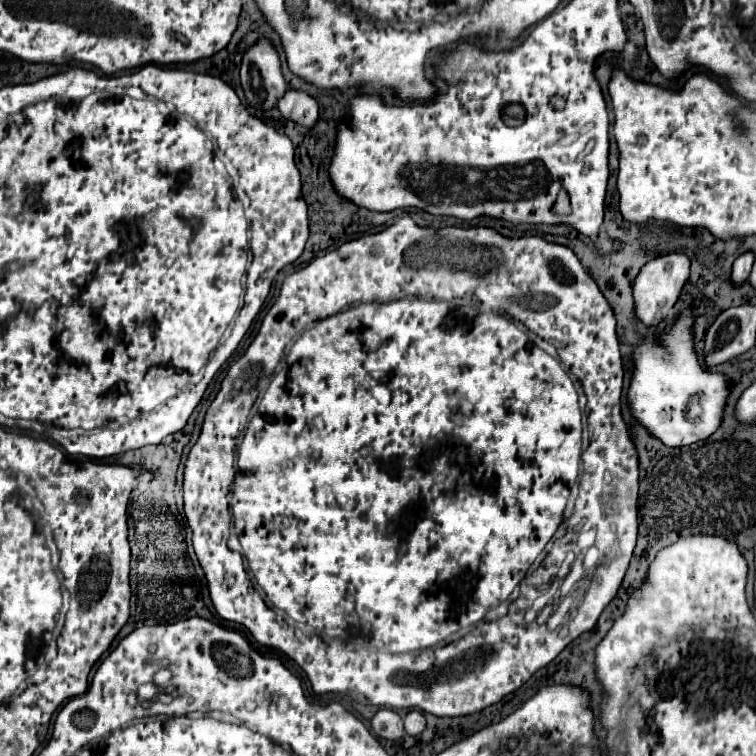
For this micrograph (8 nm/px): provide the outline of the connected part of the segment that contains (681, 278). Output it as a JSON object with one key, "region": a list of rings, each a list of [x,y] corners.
{"region":[[[665,254],[665,256],[657,256],[653,260],[649,260],[641,272],[637,274],[637,278],[633,280],[633,300],[635,300],[635,316],[647,326],[647,328],[655,328],[659,322],[663,322],[667,318],[667,314],[673,310],[673,306],[677,304],[681,290],[685,288],[689,280],[689,258],[685,254]]]}

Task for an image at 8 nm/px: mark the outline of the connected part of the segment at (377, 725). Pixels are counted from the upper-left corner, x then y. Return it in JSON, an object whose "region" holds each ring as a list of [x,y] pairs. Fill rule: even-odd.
{"region":[[[381,708],[373,716],[371,726],[379,738],[387,738],[387,740],[399,740],[405,734],[403,718],[395,710],[389,710],[389,708]]]}

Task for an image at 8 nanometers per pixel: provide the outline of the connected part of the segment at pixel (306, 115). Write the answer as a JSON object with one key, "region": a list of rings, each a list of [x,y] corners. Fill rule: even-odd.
{"region":[[[287,88],[285,96],[279,100],[277,108],[287,120],[293,120],[305,128],[313,128],[319,122],[317,102],[311,96],[307,96],[305,92],[299,92],[295,88]]]}

